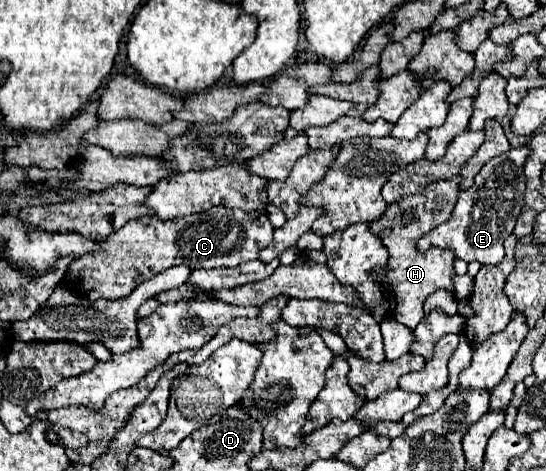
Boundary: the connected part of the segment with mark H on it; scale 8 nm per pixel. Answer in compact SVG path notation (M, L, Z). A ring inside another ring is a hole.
M458 178L430 182L420 194L404 196L400 202L388 204L386 212L378 220L368 222L370 232L380 238L380 242L388 248L390 254L386 268L380 272L382 290L386 294L386 300L390 302L392 316L408 328L418 326L418 322L422 320L422 306L430 294L444 288L452 296L456 296L452 282L454 254L450 254L450 250L438 250L438 248L430 248L428 252L418 252L416 242L450 218L458 198L458 184L460 184Z

